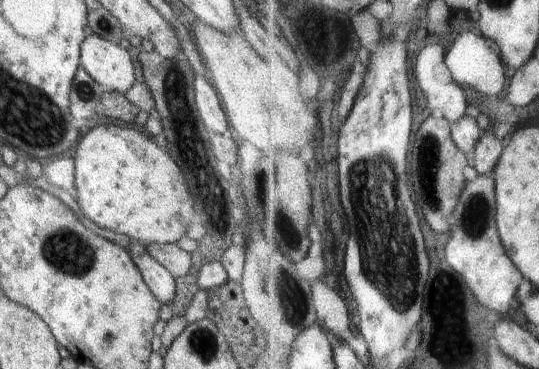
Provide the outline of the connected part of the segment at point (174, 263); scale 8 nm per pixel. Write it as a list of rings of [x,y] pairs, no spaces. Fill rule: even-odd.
[[[145,244],[146,251],[162,267],[165,267],[170,275],[175,278],[189,274],[192,267],[191,254],[182,251],[178,244]]]

